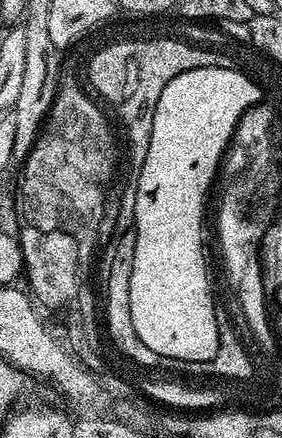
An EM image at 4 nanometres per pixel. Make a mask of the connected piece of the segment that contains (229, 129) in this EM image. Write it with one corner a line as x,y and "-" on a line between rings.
233,66
225,69
201,68
187,70
172,80
169,88
165,88
165,96
161,96
161,108
157,108
157,128
153,128
153,148
149,148
149,160
145,164
145,176
141,176
141,200
137,200
137,272
133,272
133,320
137,320
137,333
144,344
154,348
156,352
169,352
170,358
185,356
189,360
205,360
205,356
213,356
213,348
217,348
217,328
213,328
216,314
209,312
209,300
214,293
209,288
209,274
205,271
205,252
201,249
201,219
205,216
205,195
209,192
209,183
213,175
219,172
222,156
234,139
234,132
240,122
240,116
254,104
260,103
263,91
256,79
236,72

